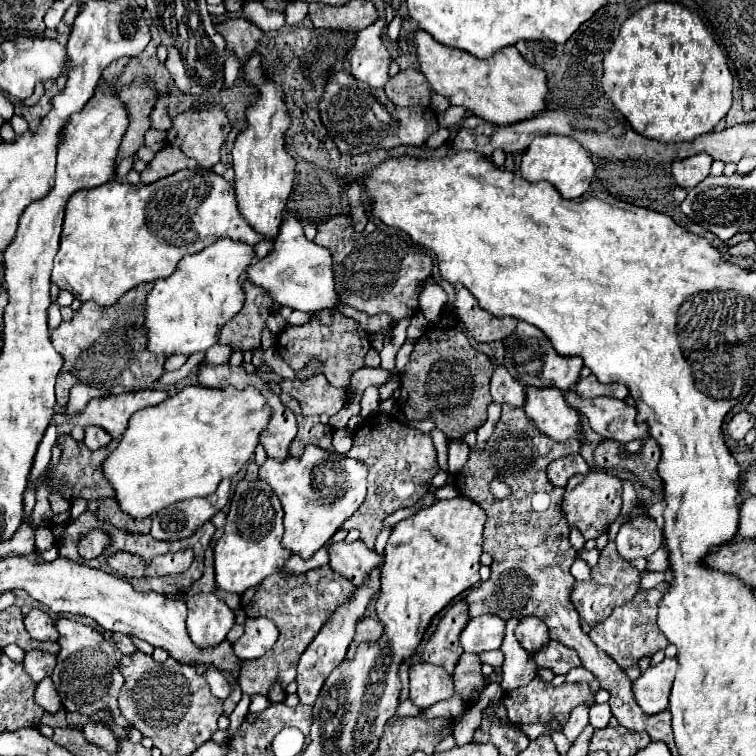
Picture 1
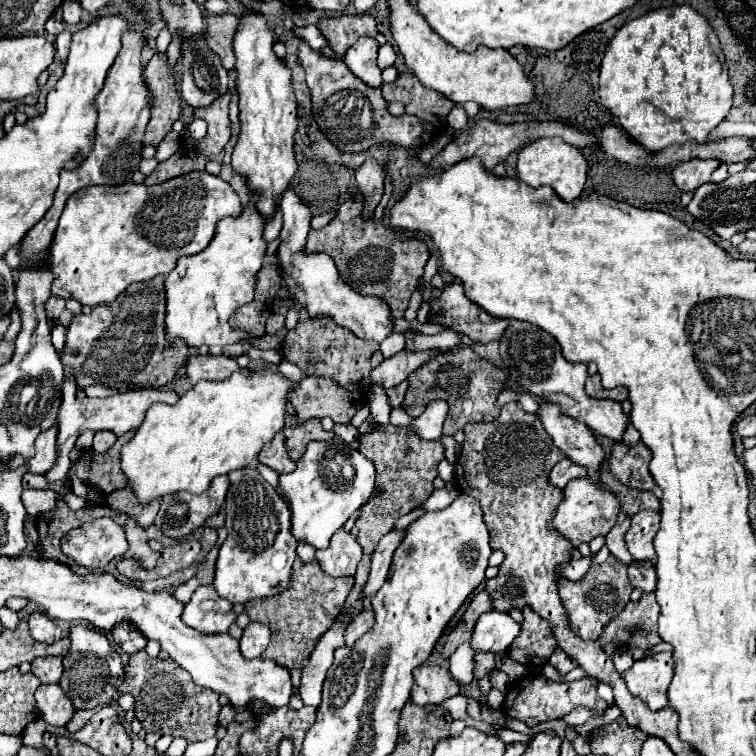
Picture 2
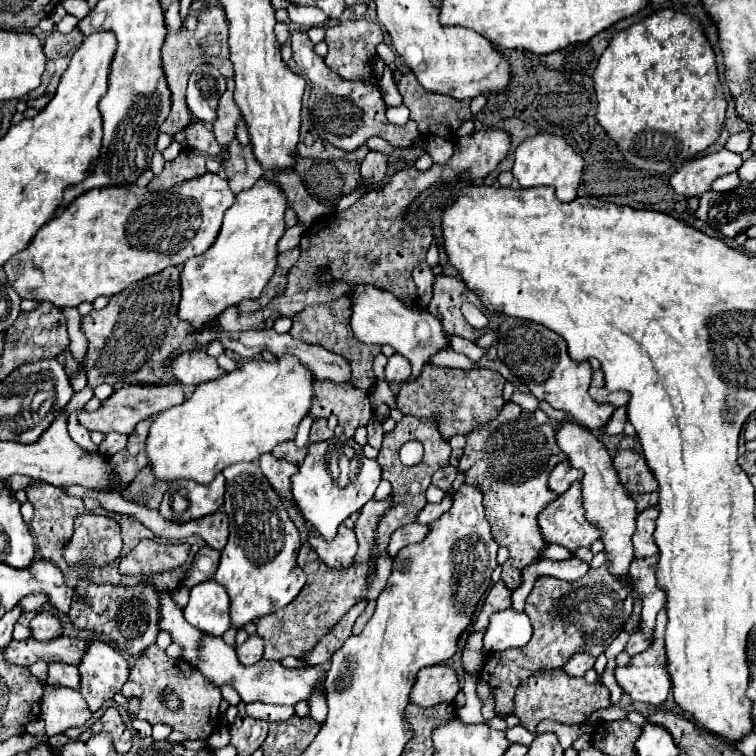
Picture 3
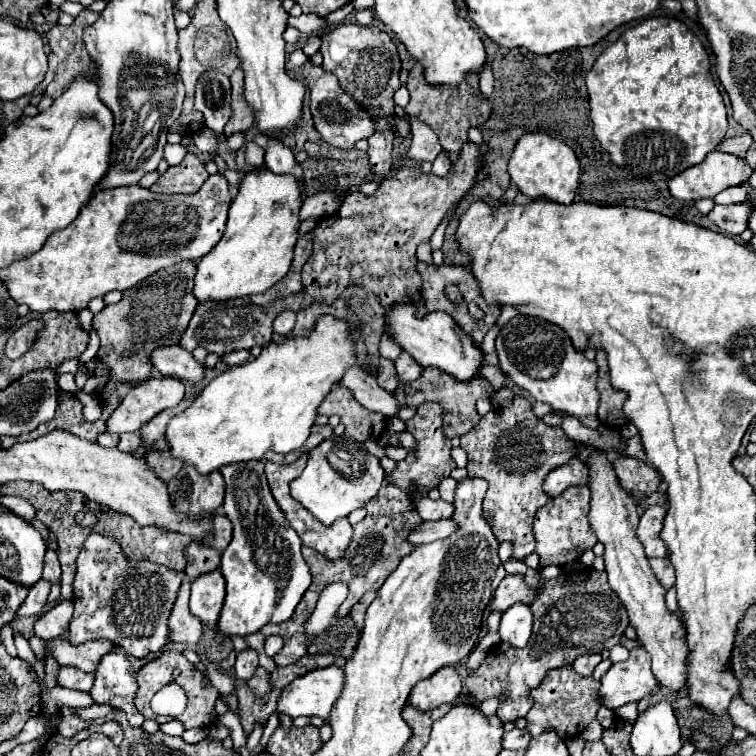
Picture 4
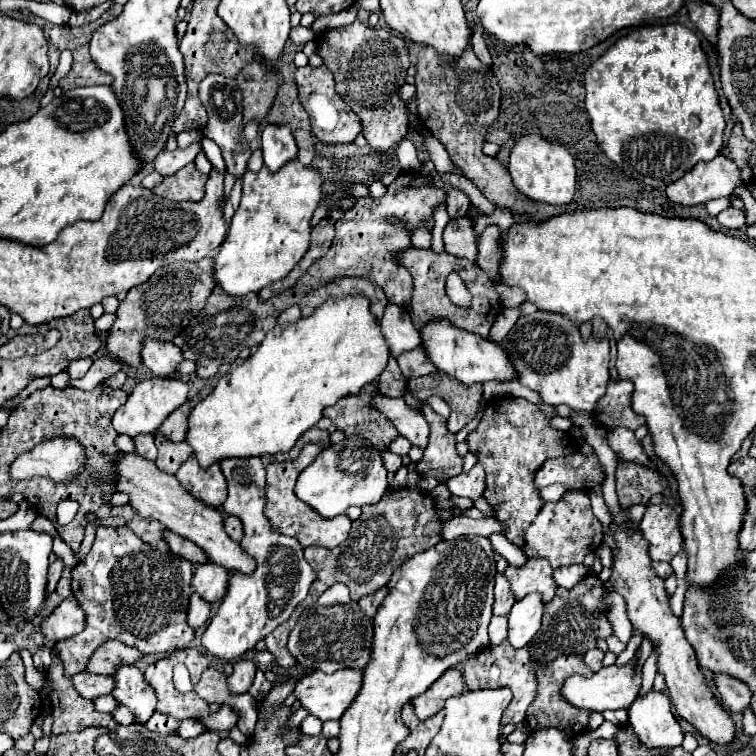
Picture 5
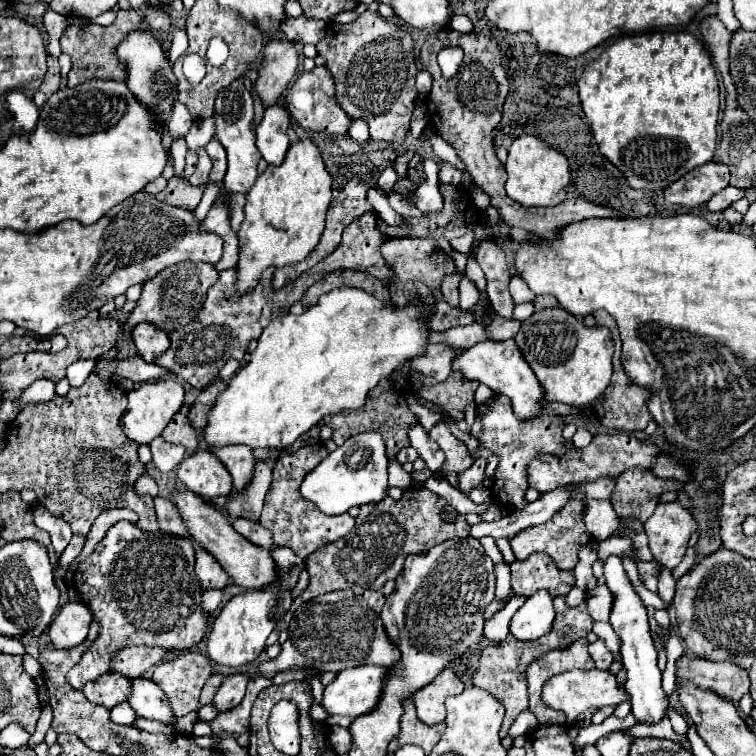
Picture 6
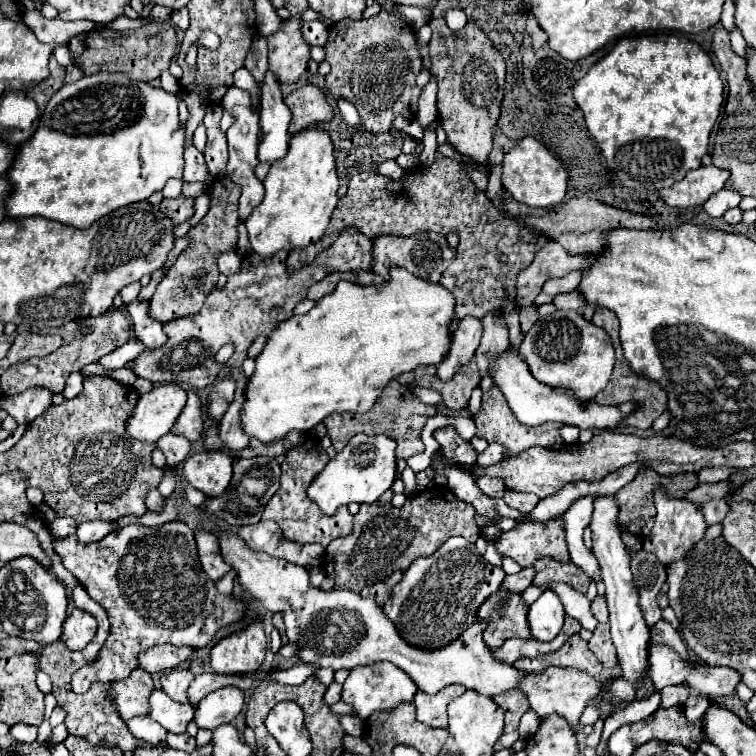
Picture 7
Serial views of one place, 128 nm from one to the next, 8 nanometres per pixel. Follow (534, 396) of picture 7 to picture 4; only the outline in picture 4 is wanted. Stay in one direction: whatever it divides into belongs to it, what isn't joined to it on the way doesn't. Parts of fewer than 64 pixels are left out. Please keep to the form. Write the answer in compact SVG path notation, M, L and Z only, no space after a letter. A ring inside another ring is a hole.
M392 304L384 314L384 332L404 350L408 352L420 366L436 366L452 376L456 380L470 380L478 374L478 368L482 364L482 352L478 346L472 344L470 336L462 332L462 328L444 312L428 312L422 318L416 316L414 304Z

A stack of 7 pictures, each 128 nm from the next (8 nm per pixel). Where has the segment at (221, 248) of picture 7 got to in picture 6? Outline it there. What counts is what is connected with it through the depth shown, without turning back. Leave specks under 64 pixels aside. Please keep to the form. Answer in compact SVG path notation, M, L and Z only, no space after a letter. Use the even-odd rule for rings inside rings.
M180 262L172 268L166 268L164 272L158 272L152 280L148 280L142 286L142 294L136 302L136 308L130 312L126 324L122 326L124 334L132 334L132 330L140 324L140 322L148 322L152 326L156 326L158 330L170 334L186 324L190 324L198 312L204 306L206 300L206 290L216 284L219 278L219 272L212 264L186 264Z

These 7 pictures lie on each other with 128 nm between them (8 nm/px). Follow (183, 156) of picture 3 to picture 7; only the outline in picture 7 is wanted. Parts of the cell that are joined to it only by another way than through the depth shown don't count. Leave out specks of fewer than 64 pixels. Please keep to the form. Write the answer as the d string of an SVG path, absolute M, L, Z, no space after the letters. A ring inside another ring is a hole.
M180 194L178 198L164 198L160 202L160 210L166 216L172 216L172 220L176 220L176 224L182 224L194 214L194 198L188 198L184 194Z

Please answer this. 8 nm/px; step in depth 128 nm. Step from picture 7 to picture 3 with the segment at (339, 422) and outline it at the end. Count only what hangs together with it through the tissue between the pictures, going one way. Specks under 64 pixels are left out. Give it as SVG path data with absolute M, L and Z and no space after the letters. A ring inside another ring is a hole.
M314 380L314 400L308 410L312 418L336 416L344 434L354 436L358 426L366 426L372 406L366 392L354 388L352 384L336 384L332 380Z

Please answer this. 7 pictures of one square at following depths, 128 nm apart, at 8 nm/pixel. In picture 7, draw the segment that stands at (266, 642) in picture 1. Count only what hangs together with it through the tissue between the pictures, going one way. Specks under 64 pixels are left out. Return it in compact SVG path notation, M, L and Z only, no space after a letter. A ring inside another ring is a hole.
M226 686L204 696L196 708L194 722L198 728L214 730L220 724L232 722L244 706L244 692L236 686Z

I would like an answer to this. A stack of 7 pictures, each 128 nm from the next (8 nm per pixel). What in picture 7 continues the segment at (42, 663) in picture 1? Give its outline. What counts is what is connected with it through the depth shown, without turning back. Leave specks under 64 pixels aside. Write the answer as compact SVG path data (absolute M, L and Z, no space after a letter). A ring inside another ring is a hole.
M140 668L132 670L126 680L114 682L108 688L108 696L124 720L148 712L148 692L152 692L152 676Z

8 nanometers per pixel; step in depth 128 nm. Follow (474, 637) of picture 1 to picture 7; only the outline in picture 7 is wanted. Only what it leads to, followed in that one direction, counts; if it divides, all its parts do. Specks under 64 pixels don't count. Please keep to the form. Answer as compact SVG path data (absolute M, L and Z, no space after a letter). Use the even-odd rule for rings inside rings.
M546 590L530 608L528 608L528 628L532 638L550 642L564 624L564 608L556 592Z

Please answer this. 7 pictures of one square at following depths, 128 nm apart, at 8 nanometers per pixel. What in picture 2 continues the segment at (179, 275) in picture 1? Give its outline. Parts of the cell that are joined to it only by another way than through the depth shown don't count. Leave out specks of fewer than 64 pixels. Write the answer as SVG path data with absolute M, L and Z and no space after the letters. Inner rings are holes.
M252 200L236 220L220 220L212 244L196 256L184 256L164 280L166 290L166 336L184 340L190 348L228 346L250 338L232 330L228 318L234 310L254 298L254 276L262 268L266 242L262 240L264 218L256 212Z

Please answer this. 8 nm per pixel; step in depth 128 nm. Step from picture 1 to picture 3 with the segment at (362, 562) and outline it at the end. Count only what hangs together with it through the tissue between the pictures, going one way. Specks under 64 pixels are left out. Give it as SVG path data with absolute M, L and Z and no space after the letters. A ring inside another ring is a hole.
M344 524L338 528L338 534L332 542L322 540L320 536L316 536L316 532L312 532L310 528L310 536L308 536L312 548L316 550L316 554L320 556L320 560L328 566L328 568L350 568L354 564L356 558L356 534L354 530L346 528Z

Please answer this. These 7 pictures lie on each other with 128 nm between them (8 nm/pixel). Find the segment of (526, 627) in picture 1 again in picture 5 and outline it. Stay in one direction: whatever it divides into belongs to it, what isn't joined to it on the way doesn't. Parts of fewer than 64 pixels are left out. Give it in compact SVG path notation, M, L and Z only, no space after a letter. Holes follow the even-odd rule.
M586 574L572 590L558 588L554 602L544 604L544 616L542 616L542 628L538 634L530 640L528 646L516 650L508 640L500 646L488 646L480 650L476 656L470 656L464 666L464 680L470 690L480 690L480 688L500 688L500 686L510 686L512 688L512 702L502 714L502 724L518 724L524 720L528 706L536 698L536 668L542 664L548 664L556 660L560 654L572 654L572 656L582 656L586 650L596 648L596 640L606 640L608 636L614 634L612 624L608 622L608 616L602 608L604 598L610 594L608 586L596 576L596 574Z

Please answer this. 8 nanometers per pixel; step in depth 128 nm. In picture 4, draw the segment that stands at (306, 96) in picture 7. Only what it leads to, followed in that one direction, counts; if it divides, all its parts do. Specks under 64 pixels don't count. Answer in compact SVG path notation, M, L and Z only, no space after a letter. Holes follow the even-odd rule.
M308 58L302 68L296 70L296 76L308 82L310 88L310 112L314 118L314 126L320 132L322 140L336 146L336 148L354 148L354 144L362 138L370 138L376 130L376 118L368 114L368 110L358 104L350 94L346 94L338 78L330 72L324 72L322 66L314 66L312 60Z

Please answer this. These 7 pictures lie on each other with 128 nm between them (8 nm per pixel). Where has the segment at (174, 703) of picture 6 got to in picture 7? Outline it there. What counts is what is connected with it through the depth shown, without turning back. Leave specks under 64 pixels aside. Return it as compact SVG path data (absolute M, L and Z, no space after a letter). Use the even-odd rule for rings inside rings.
M172 668L172 670L162 672L160 686L172 700L176 700L180 704L188 704L186 690L192 680L194 680L194 674L188 668Z

